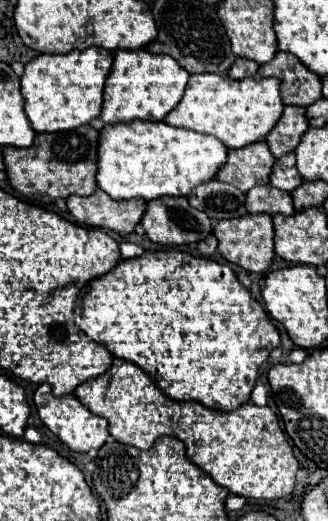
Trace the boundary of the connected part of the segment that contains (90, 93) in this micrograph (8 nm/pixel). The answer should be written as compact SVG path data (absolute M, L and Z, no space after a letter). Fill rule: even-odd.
M91 46L87 50L71 50L69 54L39 54L29 64L25 64L25 74L21 76L21 94L25 98L25 114L35 132L59 132L75 130L77 126L89 124L101 116L103 106L103 86L113 64L113 54L105 48Z

